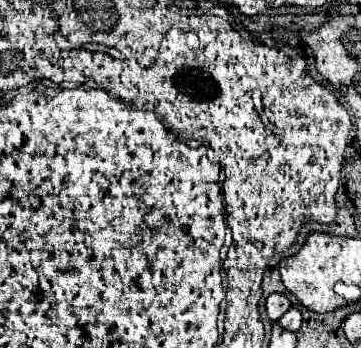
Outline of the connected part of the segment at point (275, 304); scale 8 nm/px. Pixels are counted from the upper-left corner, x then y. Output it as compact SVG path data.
M271 293L271 295L267 297L265 307L267 307L267 317L269 317L271 321L277 321L277 319L291 307L291 301L289 301L285 295L281 295L281 293Z

